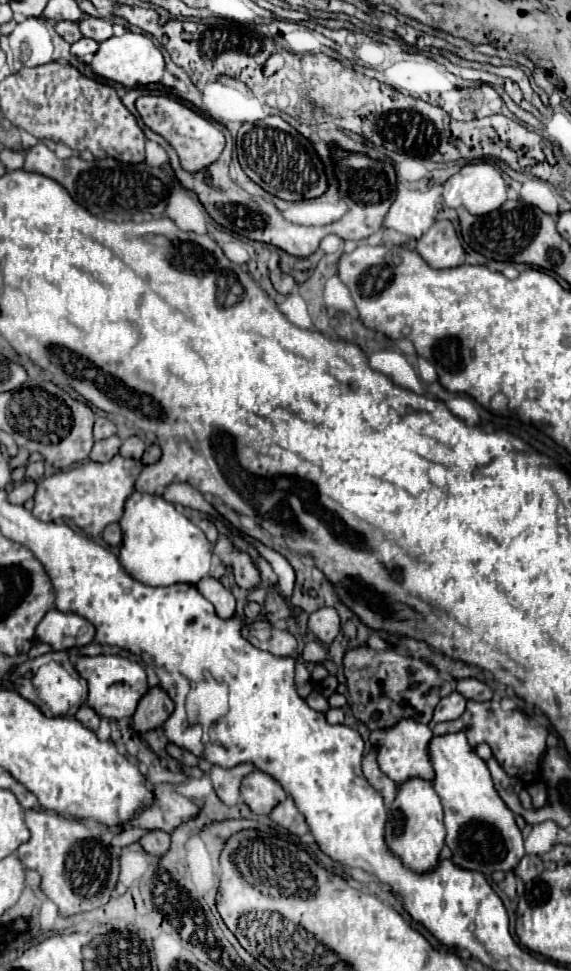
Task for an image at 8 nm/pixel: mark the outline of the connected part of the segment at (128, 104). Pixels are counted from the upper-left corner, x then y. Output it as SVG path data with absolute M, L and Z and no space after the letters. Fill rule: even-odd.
M130 89L130 91L122 97L124 107L126 107L132 115L136 115L136 117L138 117L138 111L134 109L134 101L136 101L140 95L146 95L146 93L150 93L150 91L146 91L146 89Z

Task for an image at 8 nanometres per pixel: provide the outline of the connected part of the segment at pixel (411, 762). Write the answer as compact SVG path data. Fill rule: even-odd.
M398 719L390 731L372 731L370 733L370 743L378 751L378 765L380 769L396 783L402 783L410 777L422 777L432 781L434 779L434 769L430 765L428 757L428 741L432 739L432 731L428 725L414 723L414 719Z

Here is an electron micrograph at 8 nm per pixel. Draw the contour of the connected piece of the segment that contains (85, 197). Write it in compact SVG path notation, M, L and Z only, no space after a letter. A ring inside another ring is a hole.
M40 141L38 145L26 149L24 169L52 177L70 193L70 197L76 203L80 203L96 217L102 217L106 213L114 213L120 217L138 217L138 215L162 217L168 205L170 177L164 173L164 169L152 167L146 161L122 163L116 159L96 159L96 161L84 161L80 157L58 159L56 153Z

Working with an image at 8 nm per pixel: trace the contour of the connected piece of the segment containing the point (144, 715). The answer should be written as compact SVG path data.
M152 687L140 701L132 717L132 727L138 733L148 733L152 729L162 727L172 713L174 713L174 701L166 695L162 687Z

